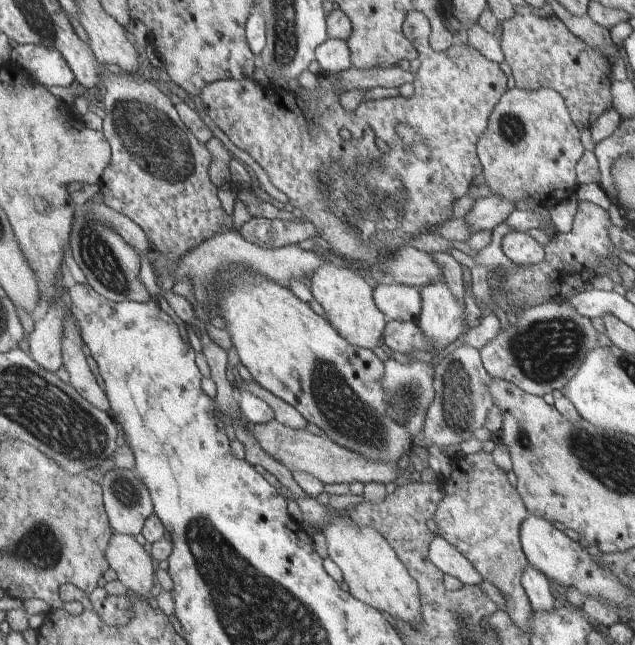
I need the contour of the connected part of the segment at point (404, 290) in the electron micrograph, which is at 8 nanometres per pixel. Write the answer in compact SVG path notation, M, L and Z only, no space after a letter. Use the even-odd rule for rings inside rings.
M399 283L376 286L374 294L381 312L394 321L414 321L421 317L423 297L418 287Z

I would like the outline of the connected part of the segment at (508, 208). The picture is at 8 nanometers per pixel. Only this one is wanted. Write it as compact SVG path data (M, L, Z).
M492 194L488 198L477 198L472 211L465 217L470 223L473 233L478 233L485 229L493 230L504 223L515 208L514 202Z

